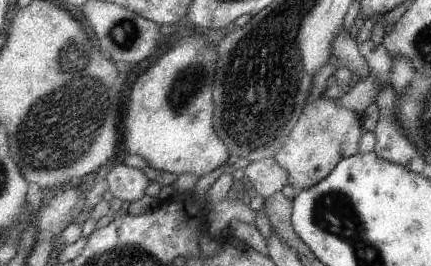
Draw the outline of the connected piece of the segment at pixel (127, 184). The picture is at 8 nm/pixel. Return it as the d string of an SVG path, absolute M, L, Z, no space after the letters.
M126 163L115 164L114 169L106 176L108 191L113 197L123 201L138 201L144 197L152 183L143 169L130 167Z

